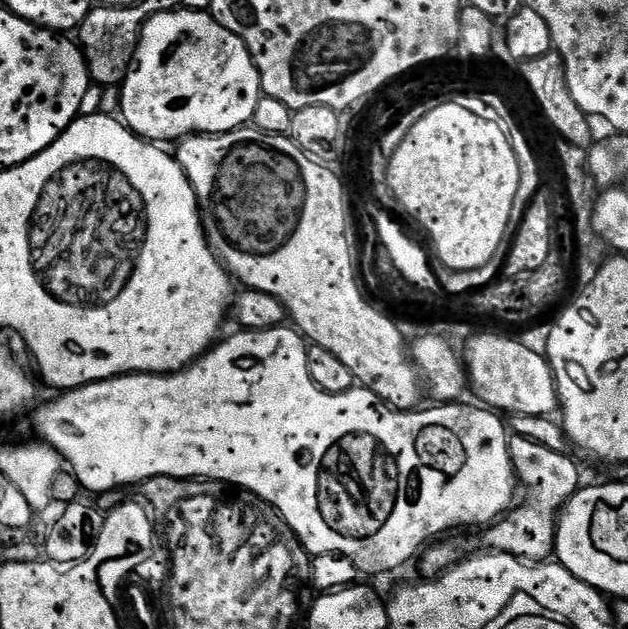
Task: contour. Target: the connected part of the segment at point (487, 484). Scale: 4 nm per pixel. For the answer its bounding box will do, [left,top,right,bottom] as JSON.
[33,326,516,574]

